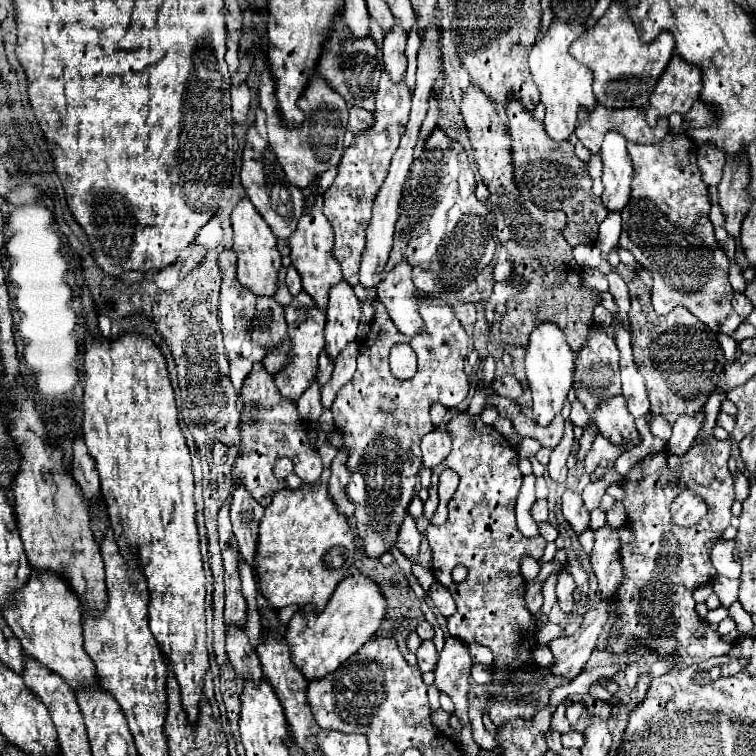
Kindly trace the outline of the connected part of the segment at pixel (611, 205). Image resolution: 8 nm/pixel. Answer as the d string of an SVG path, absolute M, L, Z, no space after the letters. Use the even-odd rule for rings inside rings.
M610 132L602 144L602 164L604 164L604 194L602 204L608 212L622 212L630 200L630 182L632 182L632 162L626 152L626 140Z

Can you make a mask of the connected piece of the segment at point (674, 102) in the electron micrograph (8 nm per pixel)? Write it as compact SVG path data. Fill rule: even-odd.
M672 56L656 82L650 104L644 108L648 126L654 128L658 118L668 118L672 112L686 114L698 100L698 90L702 90L702 76L698 74L698 68L682 62L678 56Z

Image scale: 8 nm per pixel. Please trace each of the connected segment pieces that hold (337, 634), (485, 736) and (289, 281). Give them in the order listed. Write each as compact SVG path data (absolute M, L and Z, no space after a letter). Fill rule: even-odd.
M364 574L344 578L320 614L314 614L310 610L298 610L288 622L286 642L290 648L292 664L302 672L306 680L326 678L372 638L384 614L386 600L374 580Z
M469 706L468 716L472 726L473 739L478 747L483 750L494 749L496 742L483 724L482 712L477 708Z
M290 266L290 268L288 268L288 274L286 274L286 286L288 286L288 290L290 290L290 294L292 294L292 296L296 296L296 294L302 290L300 274L298 274L298 270L296 270L294 266Z

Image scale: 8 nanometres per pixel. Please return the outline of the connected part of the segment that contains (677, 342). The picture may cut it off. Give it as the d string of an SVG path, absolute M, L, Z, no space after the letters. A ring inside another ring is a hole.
M650 272L636 274L630 290L630 324L632 324L632 348L638 372L646 378L646 392L650 398L650 414L664 416L668 424L674 424L682 414L698 414L710 394L720 382L726 358L708 326L702 326L684 306L676 308L668 316L658 316L650 302Z

